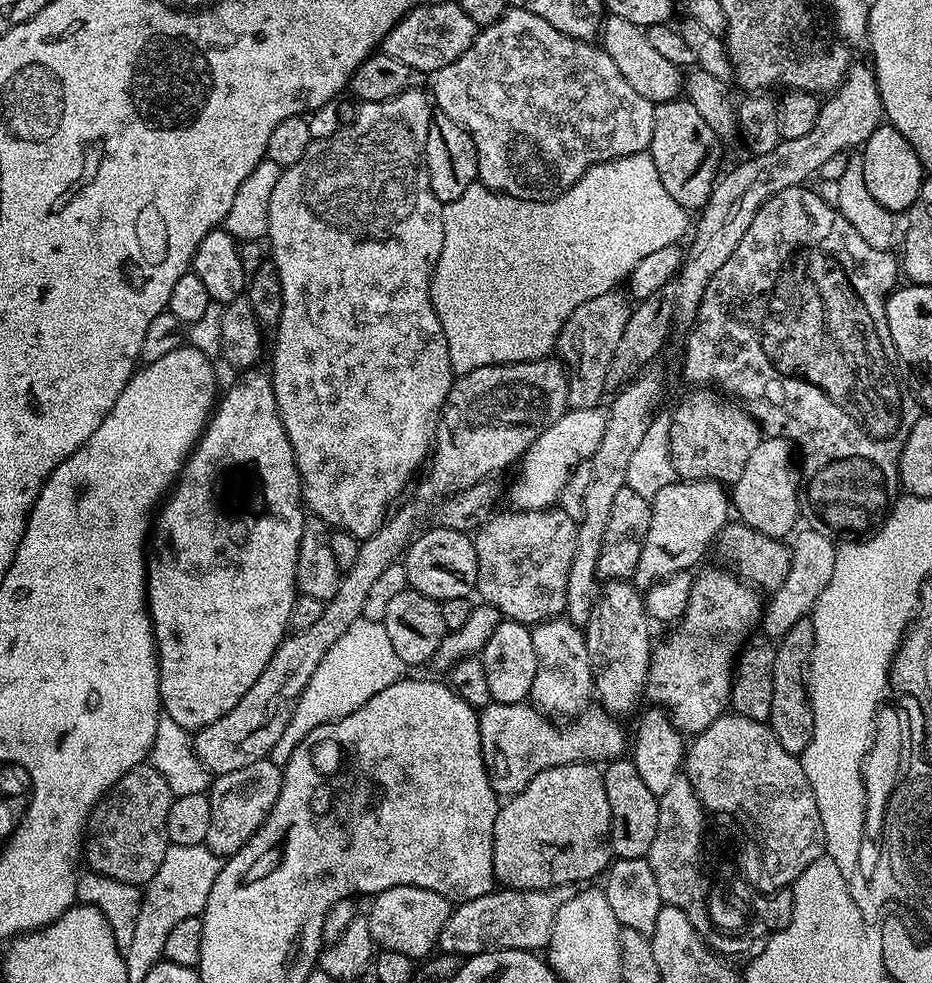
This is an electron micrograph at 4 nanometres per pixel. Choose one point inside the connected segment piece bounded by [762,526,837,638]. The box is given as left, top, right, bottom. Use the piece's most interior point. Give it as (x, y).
(813, 554)

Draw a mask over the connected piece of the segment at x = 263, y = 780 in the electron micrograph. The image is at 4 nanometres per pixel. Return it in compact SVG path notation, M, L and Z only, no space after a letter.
M265 758L250 762L250 766L242 766L242 770L230 770L230 774L222 774L211 781L210 791L207 793L210 802L210 826L204 843L212 853L227 858L242 850L246 842L250 842L253 834L266 822L274 802L278 802L283 777L281 765L271 758Z

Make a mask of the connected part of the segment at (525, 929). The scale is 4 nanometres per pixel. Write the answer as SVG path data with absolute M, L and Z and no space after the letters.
M564 884L536 891L498 888L480 898L461 901L439 935L437 949L467 958L500 949L539 951L549 942L550 917L575 896L573 885Z

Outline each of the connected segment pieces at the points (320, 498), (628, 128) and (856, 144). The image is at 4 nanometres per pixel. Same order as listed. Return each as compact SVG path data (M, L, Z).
M413 90L398 94L393 100L361 103L342 130L330 138L312 139L310 146L306 146L306 154L302 154L294 166L281 171L270 197L266 240L270 245L270 259L276 265L278 278L282 278L282 314L280 325L274 329L276 349L272 352L270 367L278 414L294 450L300 491L307 511L333 529L361 538L372 536L384 525L390 509L397 503L395 500L421 471L420 463L429 459L432 441L436 438L436 423L454 379L442 322L438 322L438 314L432 305L432 272L442 254L444 210L430 186L428 167L424 161L426 134L430 130L434 108L429 97L425 93L424 97L422 93Z
M508 8L501 14L500 20L492 25L481 27L477 31L470 50L466 50L466 54L462 54L462 58L450 62L450 66L442 66L442 70L435 72L431 80L430 96L435 107L442 114L446 114L446 118L454 118L454 122L458 122L458 126L465 128L470 134L470 138L474 138L474 146L478 154L476 174L479 183L485 184L490 190L513 196L519 200L551 200L552 197L559 196L570 186L574 186L574 182L578 182L578 178L582 178L582 174L586 174L586 170L592 165L605 164L607 160L617 160L623 156L645 151L654 134L656 105L651 104L646 98L642 98L642 94L638 94L638 90L630 87L630 82L626 82L626 78L622 78L618 66L614 66L614 62L610 62L610 54L606 54L603 47L597 46L595 43L575 40L562 34L562 30L554 30L554 26L550 26L550 22L546 22L546 18L538 18L538 14L534 14L530 10Z
M856 62L848 69L843 84L821 103L818 122L814 122L814 130L810 130L810 134L802 134L802 138L794 138L793 140L781 139L780 144L774 146L774 150L770 150L770 154L752 156L751 158L747 158L748 160L742 161L741 164L734 165L729 172L727 169L717 179L716 185L712 187L708 205L699 213L700 221L697 224L695 221L694 232L696 228L696 237L693 238L688 252L686 248L686 255L683 257L680 271L675 277L675 323L679 327L681 324L684 330L691 329L692 325L695 324L698 306L706 294L706 286L710 282L710 278L729 260L730 254L734 254L738 242L742 242L742 234L746 234L746 230L750 230L750 222L754 222L754 214L758 214L758 210L771 196L787 188L801 187L805 182L808 182L808 179L819 168L826 167L835 156L842 155L847 148L859 149L868 141L870 134L874 134L874 130L884 119L885 114L884 107L882 106L882 98L876 85L875 67L871 63L860 64L860 62Z

